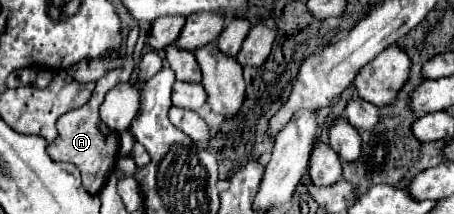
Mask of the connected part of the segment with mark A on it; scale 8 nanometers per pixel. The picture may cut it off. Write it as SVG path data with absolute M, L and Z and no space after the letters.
M138 27L132 29L130 35L128 35L128 39L126 39L126 53L124 53L124 57L122 57L122 67L108 71L104 77L100 77L100 79L96 81L96 89L94 89L90 101L88 101L84 107L72 109L72 111L68 111L64 117L58 119L58 137L48 145L48 155L50 155L54 161L70 161L70 163L74 163L74 165L80 169L80 173L82 173L82 185L84 185L84 189L86 189L88 193L100 193L100 189L104 187L108 175L110 175L110 173L114 171L114 167L116 167L118 135L112 133L112 131L106 131L106 133L100 131L102 121L100 121L100 117L98 117L98 107L100 107L100 103L104 101L104 95L106 95L114 85L118 85L118 83L122 83L122 81L128 81L130 75L134 73L136 61L134 61L132 53L134 53L134 47L136 47L136 41L138 41L138 31L140 31Z

